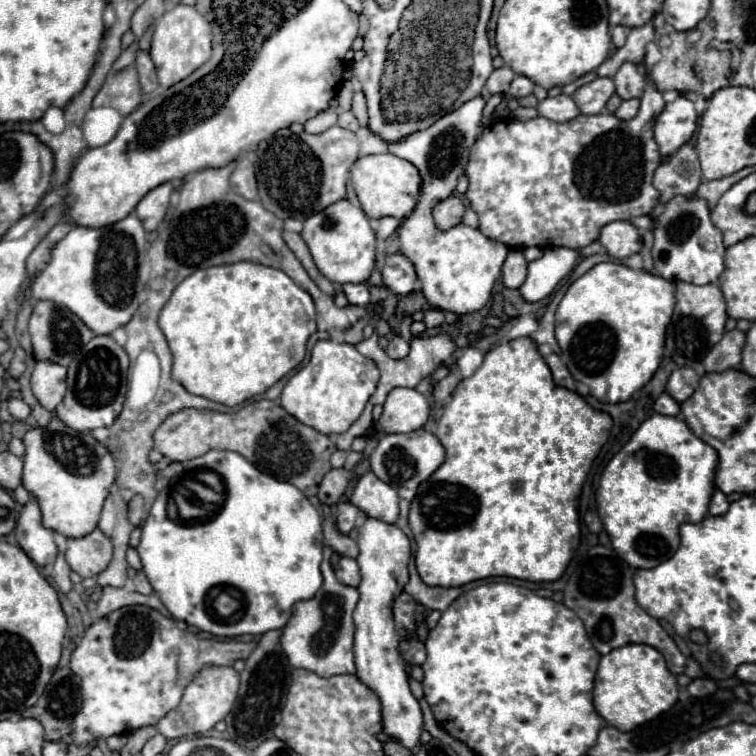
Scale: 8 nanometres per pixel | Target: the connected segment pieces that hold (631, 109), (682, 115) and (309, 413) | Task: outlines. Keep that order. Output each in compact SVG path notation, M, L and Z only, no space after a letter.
M630 98L630 100L624 100L614 114L616 114L618 118L622 118L622 120L630 120L630 118L636 116L638 106L640 106L640 98Z
M680 96L678 100L664 106L660 116L656 118L654 126L654 138L658 142L660 154L670 156L674 154L682 144L686 144L698 124L698 114L694 104Z
M318 340L312 348L310 362L296 372L280 394L280 406L294 414L302 424L322 434L346 432L362 414L368 398L378 384L378 368L374 360L362 356L356 346L332 340Z

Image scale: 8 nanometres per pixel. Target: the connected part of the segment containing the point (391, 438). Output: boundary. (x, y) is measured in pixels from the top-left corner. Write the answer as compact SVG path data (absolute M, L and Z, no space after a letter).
M424 428L414 430L410 434L386 434L380 438L376 450L370 456L370 468L372 472L384 480L386 484L394 486L394 488L418 488L418 484L422 484L426 478L430 478L430 474L434 474L434 470L438 470L438 466L444 462L446 452L444 446L440 444L440 440L426 432Z

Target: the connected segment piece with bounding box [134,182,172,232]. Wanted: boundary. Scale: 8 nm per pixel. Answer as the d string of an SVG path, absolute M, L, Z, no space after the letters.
M162 184L154 190L150 190L136 206L136 216L142 220L144 228L148 232L154 232L160 222L164 220L166 216L166 210L168 210L168 204L170 204L170 194L172 194L172 184Z

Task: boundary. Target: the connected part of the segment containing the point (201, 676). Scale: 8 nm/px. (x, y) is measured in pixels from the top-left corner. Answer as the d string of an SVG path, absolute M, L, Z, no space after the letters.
M204 666L196 678L186 686L182 702L178 708L170 710L166 716L162 716L156 724L156 730L164 734L168 740L172 738L188 738L196 734L204 734L210 728L214 728L220 720L224 720L238 694L238 678L240 674L232 666Z

